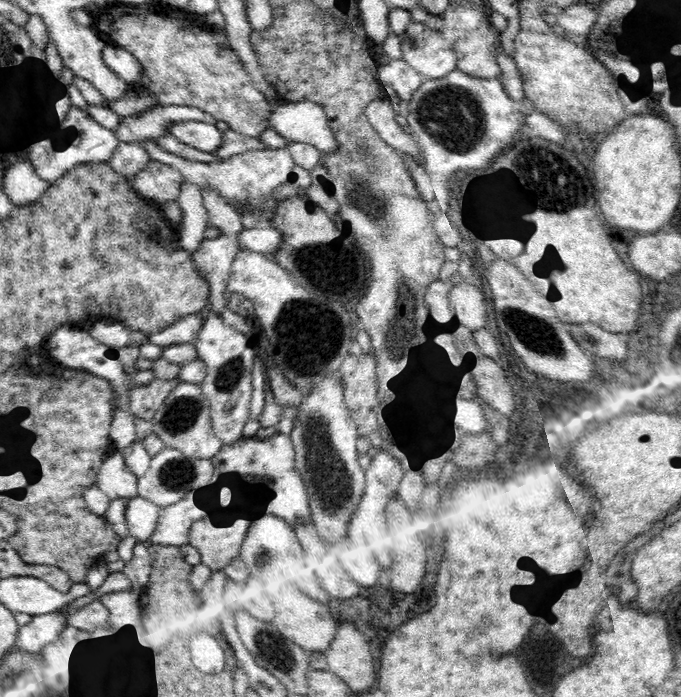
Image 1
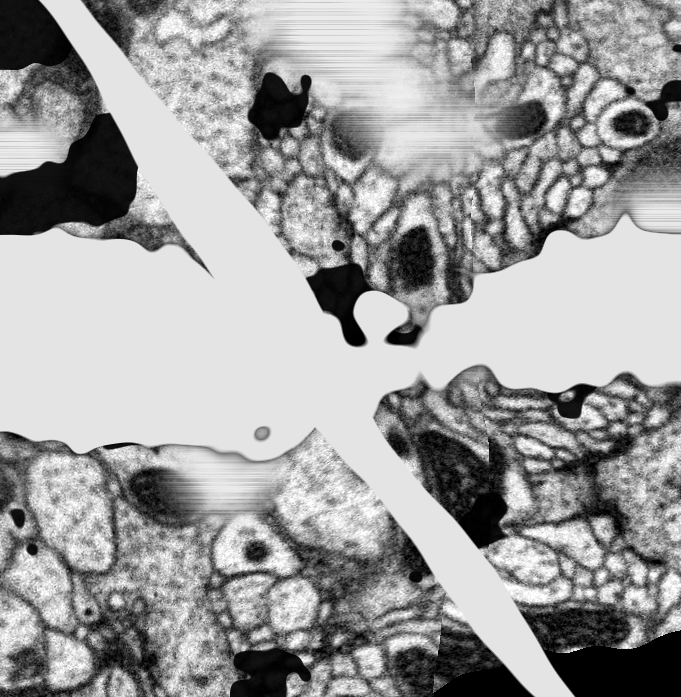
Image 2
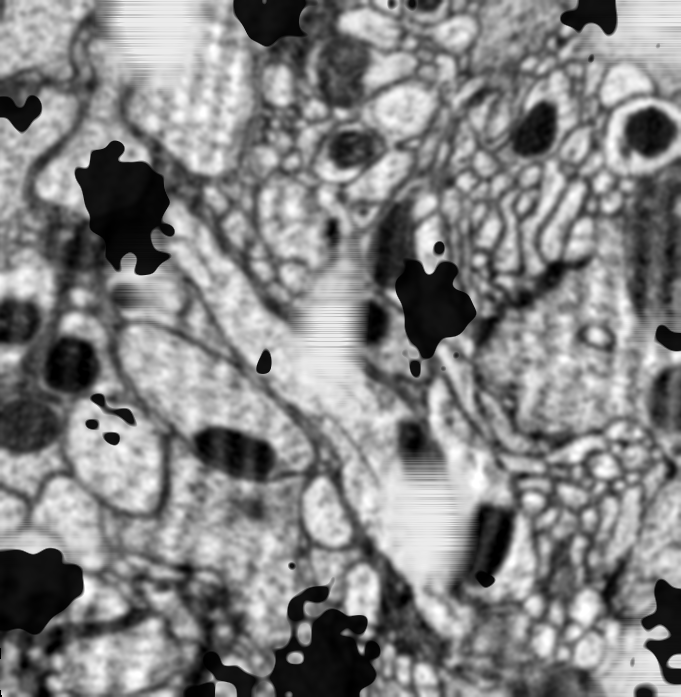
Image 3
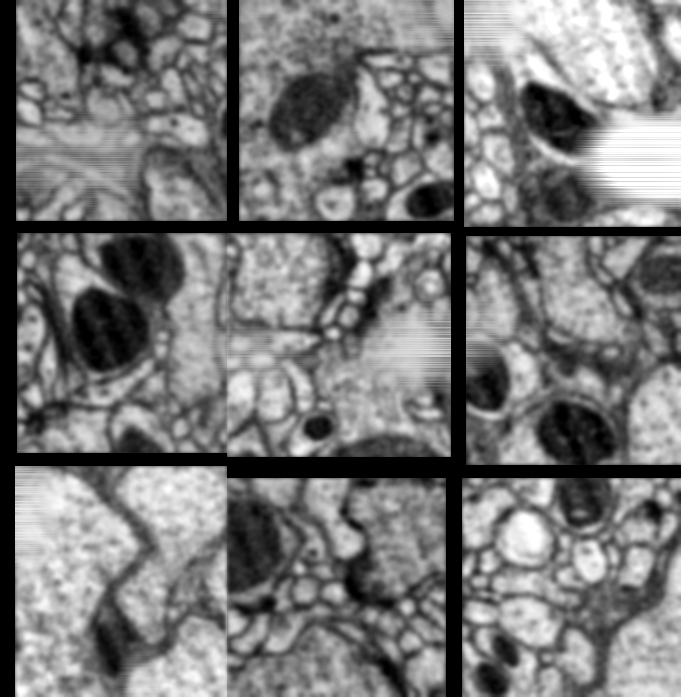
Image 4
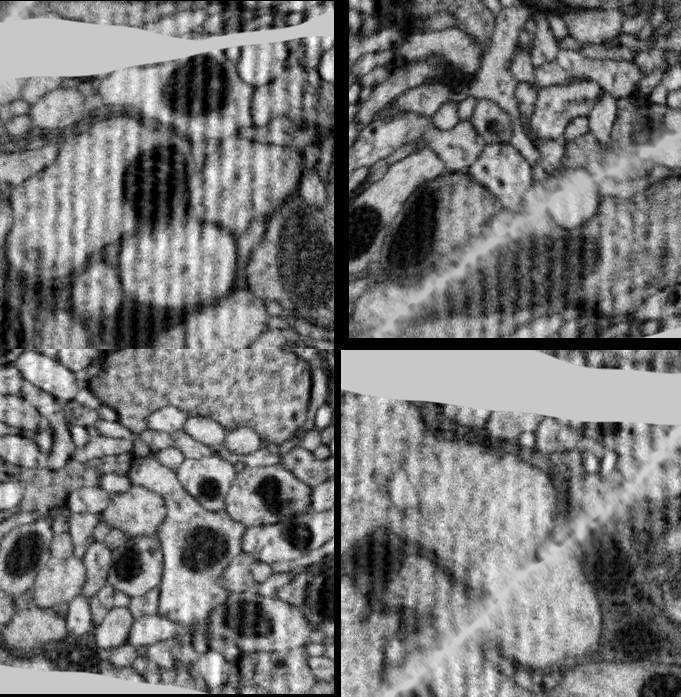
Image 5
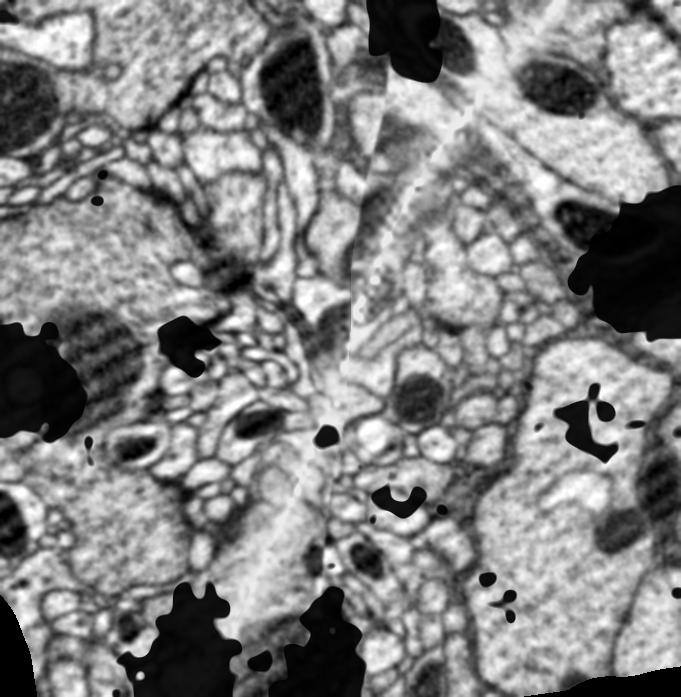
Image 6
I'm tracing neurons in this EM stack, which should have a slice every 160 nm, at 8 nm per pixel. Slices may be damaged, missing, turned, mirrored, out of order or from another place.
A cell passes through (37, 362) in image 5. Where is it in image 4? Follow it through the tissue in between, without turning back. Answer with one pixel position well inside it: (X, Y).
(237, 406)

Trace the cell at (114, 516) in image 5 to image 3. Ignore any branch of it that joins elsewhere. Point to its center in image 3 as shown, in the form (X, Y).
(376, 185)

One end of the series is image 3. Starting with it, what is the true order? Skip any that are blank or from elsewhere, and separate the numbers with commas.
3, 2, 6, 4, 1, 5

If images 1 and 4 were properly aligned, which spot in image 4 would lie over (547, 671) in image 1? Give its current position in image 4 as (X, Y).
(113, 652)

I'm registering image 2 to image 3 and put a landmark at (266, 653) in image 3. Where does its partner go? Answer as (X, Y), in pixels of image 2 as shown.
(179, 694)

